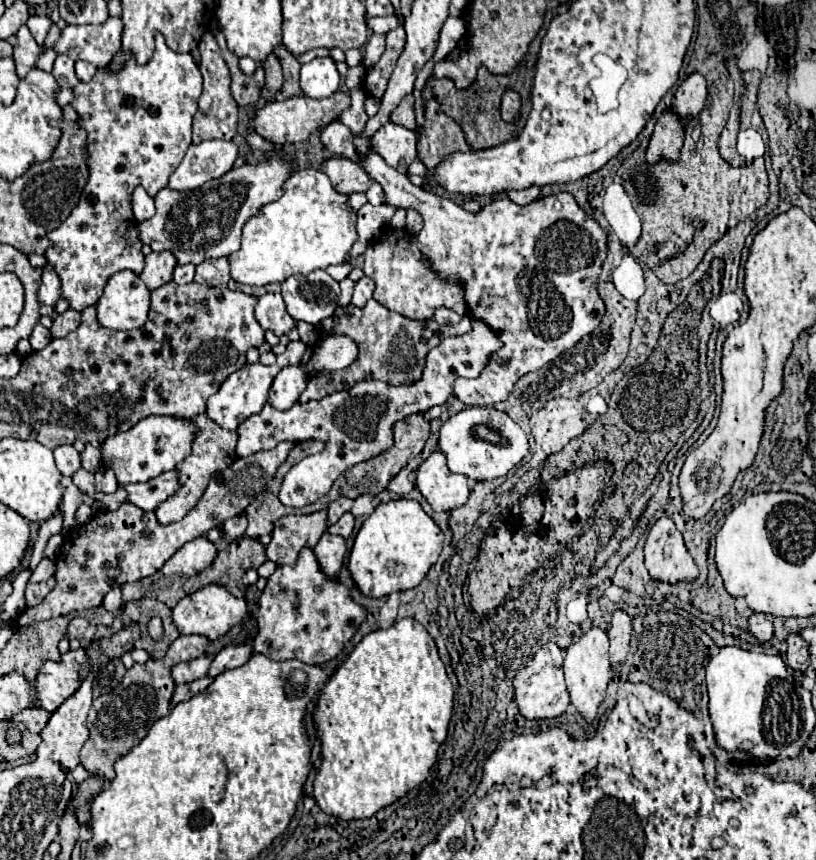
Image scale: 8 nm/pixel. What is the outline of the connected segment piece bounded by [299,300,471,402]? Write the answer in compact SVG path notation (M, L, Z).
M369 300L365 308L357 308L353 304L349 306L337 306L335 314L329 320L323 320L317 330L319 338L329 336L333 332L349 336L357 344L357 360L343 368L341 372L319 372L309 378L305 392L301 394L303 400L321 400L333 392L349 390L361 380L381 380L385 384L413 384L421 380L421 372L425 368L425 356L431 348L435 348L445 336L461 336L469 332L471 318L463 316L459 324L455 326L439 326L435 320L411 320L397 312L387 310L377 300Z

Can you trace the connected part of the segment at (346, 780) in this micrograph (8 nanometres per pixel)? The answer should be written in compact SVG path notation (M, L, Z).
M403 618L396 621L387 630L380 629L363 636L359 644L355 646L355 650L347 656L347 660L327 680L327 684L319 696L319 702L317 702L315 722L319 724L323 736L321 736L321 768L319 768L313 783L313 797L319 804L319 808L325 814L341 818L341 820L365 820L365 818L371 818L373 814L377 814L381 808L385 808L385 806L393 804L395 800L399 800L401 796L405 796L409 790L417 788L429 776L431 766L437 762L439 746L447 738L451 714L453 714L453 684L445 672L445 664L441 662L441 658L437 654L437 646L435 646L431 634L419 622L411 618Z

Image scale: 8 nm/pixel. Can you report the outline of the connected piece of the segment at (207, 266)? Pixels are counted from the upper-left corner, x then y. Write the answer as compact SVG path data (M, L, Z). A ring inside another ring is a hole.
M219 258L219 260L205 260L203 264L197 266L195 272L195 282L207 284L207 286L227 286L231 280L229 276L229 260Z

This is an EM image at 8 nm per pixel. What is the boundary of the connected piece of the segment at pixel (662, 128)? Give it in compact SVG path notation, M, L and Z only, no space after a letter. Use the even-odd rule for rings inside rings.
M665 110L651 134L651 142L647 148L647 162L655 164L661 158L667 160L677 160L679 158L679 148L683 146L683 136L685 128L681 118L673 110Z

